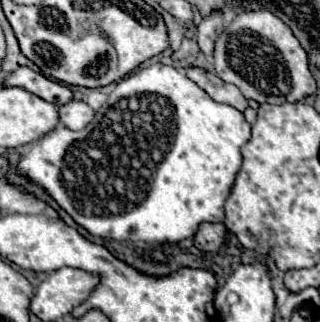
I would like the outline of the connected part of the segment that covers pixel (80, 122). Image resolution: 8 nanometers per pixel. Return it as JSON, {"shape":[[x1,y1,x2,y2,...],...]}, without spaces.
{"shape":[[71,101,59,107,59,117,61,123,67,125,69,129,83,129,87,127,87,123,91,123,91,119,95,117,95,111,85,103,85,101]]}

